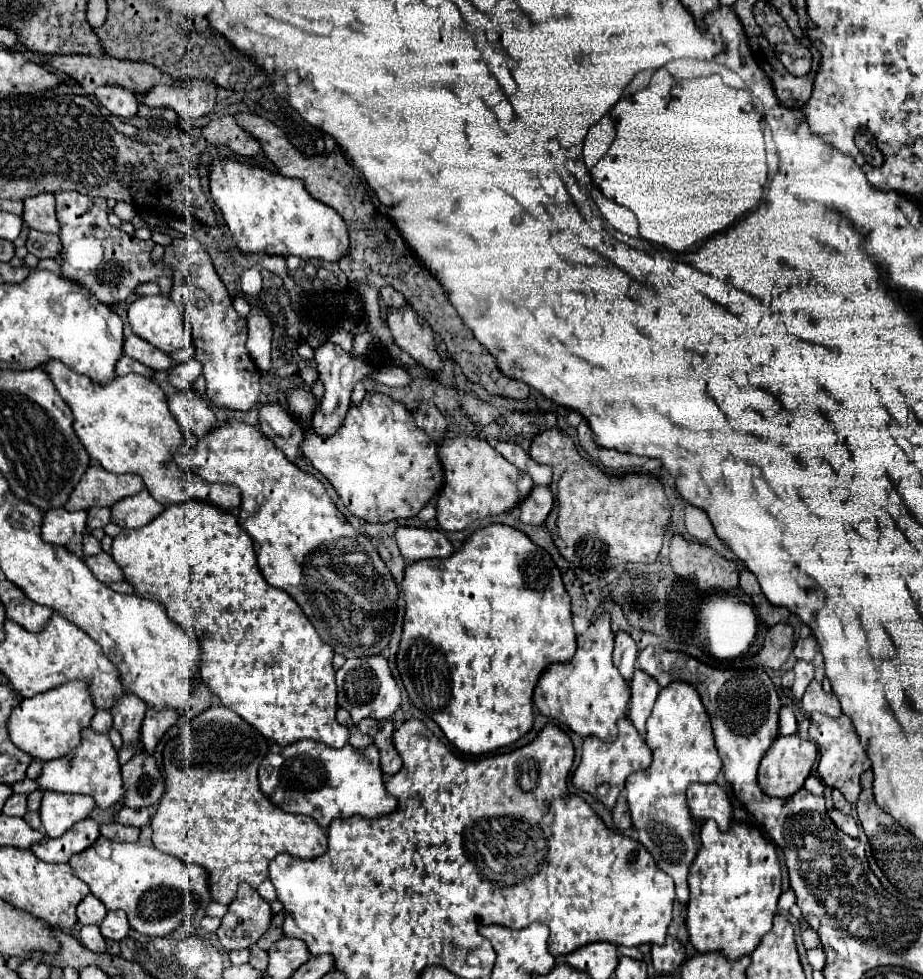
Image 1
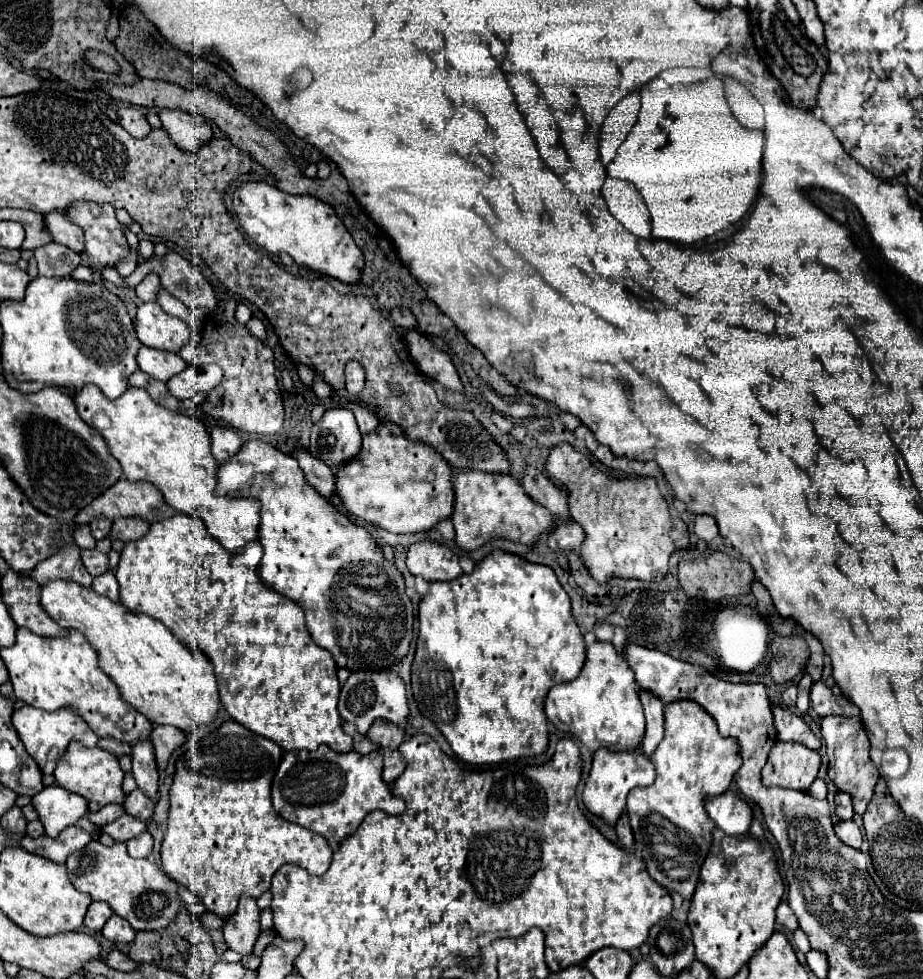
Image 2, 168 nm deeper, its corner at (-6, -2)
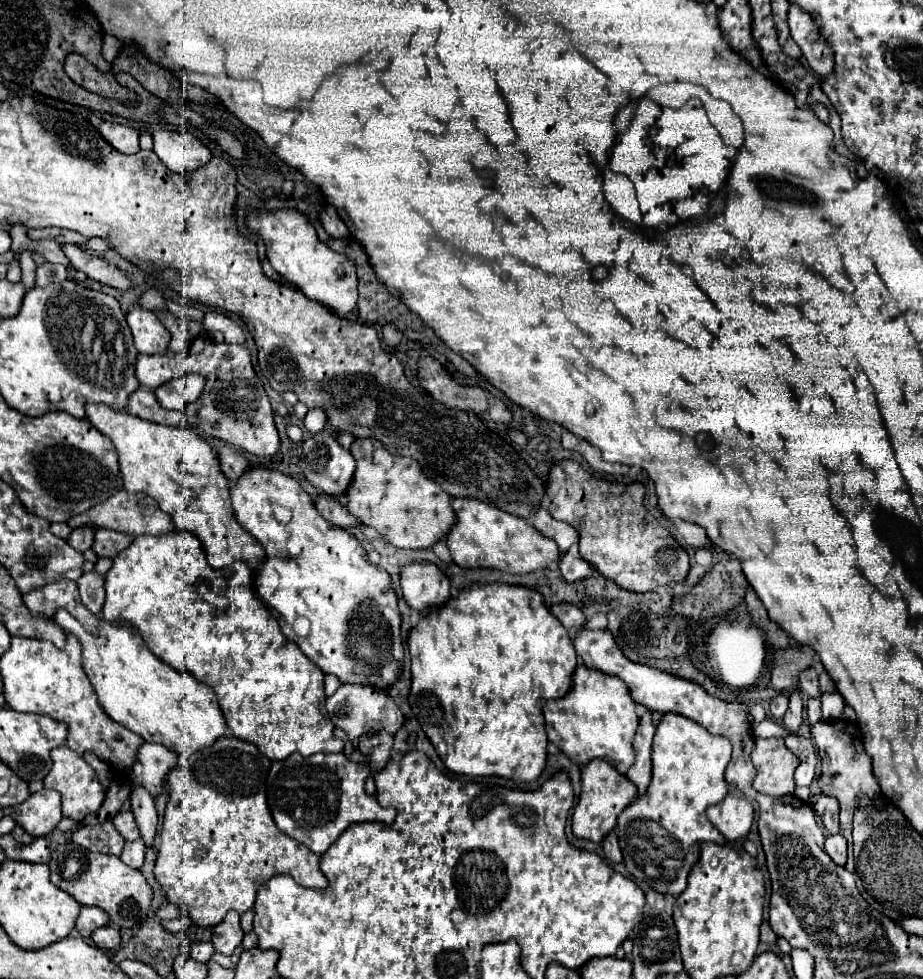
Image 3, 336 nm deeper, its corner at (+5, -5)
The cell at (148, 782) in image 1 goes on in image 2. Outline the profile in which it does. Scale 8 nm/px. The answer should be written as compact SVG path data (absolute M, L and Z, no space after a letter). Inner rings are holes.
M133 789L127 799L125 799L125 811L133 817L139 817L139 819L149 819L153 815L153 809L155 809L155 801L149 799L147 795L143 795L143 791L139 789Z

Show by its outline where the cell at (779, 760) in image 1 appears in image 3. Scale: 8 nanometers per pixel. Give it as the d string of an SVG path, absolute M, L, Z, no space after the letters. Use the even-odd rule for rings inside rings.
M782 738L754 740L752 762L756 768L754 788L768 796L794 794L794 770L800 764L798 758L786 748Z

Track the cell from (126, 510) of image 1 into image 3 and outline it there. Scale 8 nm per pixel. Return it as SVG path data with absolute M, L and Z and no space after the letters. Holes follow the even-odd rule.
M98 528L96 530L96 536L94 536L94 554L98 558L114 558L118 556L124 548L130 546L134 538L128 536L128 534L122 534L122 532L114 532L114 530L104 530L104 528Z

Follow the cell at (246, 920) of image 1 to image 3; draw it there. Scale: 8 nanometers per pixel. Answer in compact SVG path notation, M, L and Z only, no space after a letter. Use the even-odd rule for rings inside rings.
M228 912L224 916L224 920L212 928L212 938L210 942L214 944L214 950L226 956L232 956L234 948L242 942L242 928L240 928L240 914L236 912Z

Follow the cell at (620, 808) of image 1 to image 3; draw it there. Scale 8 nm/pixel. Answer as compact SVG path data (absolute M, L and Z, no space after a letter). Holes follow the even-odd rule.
M614 832L608 834L608 836L604 838L604 842L602 842L602 850L604 850L604 854L606 854L608 860L612 860L612 862L620 862L620 860L622 860L622 852L620 852L618 838L616 838Z

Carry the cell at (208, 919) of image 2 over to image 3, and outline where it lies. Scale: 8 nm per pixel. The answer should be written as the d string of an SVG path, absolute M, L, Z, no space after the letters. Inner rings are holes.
M174 918L174 920L162 920L162 924L164 924L164 928L166 928L168 932L178 934L178 932L186 930L188 926L192 926L192 920L190 920L190 918Z

